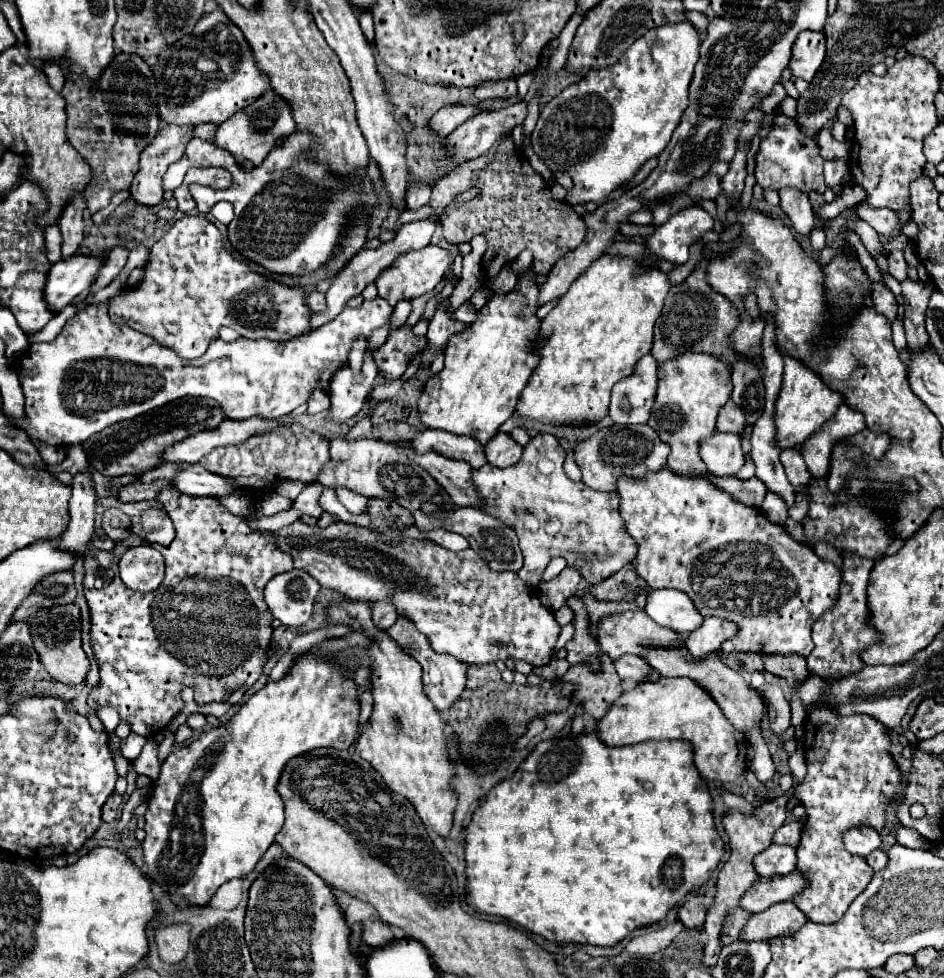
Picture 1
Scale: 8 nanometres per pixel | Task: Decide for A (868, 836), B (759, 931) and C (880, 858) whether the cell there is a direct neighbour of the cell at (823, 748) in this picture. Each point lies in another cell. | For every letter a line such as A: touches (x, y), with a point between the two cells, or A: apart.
A: touches (850, 828)
B: touches (783, 901)
C: touches (869, 865)

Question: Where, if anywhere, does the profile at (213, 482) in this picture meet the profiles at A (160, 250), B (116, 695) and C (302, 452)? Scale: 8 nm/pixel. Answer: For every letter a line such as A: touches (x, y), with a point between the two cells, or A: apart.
A: apart
B: touches (191, 493)
C: touches (217, 474)

